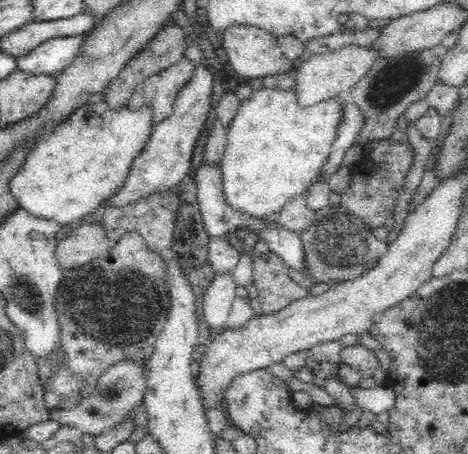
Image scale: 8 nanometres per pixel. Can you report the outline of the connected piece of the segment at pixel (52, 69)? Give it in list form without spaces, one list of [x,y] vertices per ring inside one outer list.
[[[85,35],[56,37],[41,42],[28,54],[19,57],[18,69],[33,74],[60,74],[76,60]]]

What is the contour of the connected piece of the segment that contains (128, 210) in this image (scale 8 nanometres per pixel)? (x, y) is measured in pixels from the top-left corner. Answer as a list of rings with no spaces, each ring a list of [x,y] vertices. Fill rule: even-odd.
[[[178,184],[165,189],[155,190],[150,194],[140,197],[137,201],[124,206],[104,205],[102,212],[102,226],[108,238],[114,243],[129,230],[139,230],[150,248],[155,251],[170,248],[174,243],[176,224],[180,218],[180,212],[184,208],[184,190]]]

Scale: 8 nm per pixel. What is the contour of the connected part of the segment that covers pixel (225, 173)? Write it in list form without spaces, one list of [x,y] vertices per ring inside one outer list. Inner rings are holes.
[[[296,86],[292,88],[260,88],[252,91],[249,98],[240,103],[230,130],[226,132],[227,144],[220,172],[224,194],[232,207],[248,213],[266,217],[275,215],[292,197],[304,194],[314,182],[325,160],[329,157],[332,144],[338,138],[340,126],[344,124],[347,96],[327,98],[318,104],[304,106]]]

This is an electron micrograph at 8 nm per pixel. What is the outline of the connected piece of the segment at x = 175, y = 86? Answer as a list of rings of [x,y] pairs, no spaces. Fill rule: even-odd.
[[[184,55],[136,85],[127,102],[128,106],[132,107],[132,110],[136,110],[145,102],[154,102],[155,120],[158,122],[172,112],[177,94],[190,81],[194,70],[194,61]]]

